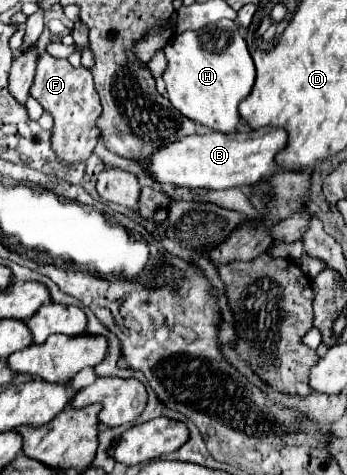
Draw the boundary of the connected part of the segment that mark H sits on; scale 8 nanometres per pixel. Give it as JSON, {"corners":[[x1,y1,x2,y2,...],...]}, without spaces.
{"corners":[[223,19,219,25,207,25,199,31,185,31,163,47,167,69,163,81,171,105,191,121,213,131,233,133,239,123,237,105,249,95,255,81,255,65,245,39,237,33,237,23]]}

